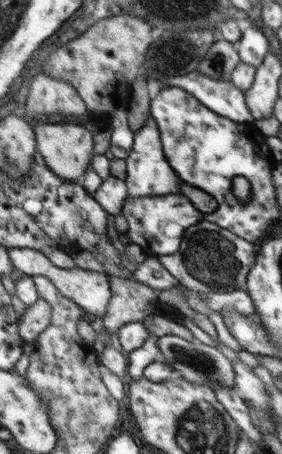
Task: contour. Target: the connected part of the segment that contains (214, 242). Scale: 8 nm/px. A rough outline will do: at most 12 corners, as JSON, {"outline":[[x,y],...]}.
{"outline":[[201,221],[156,254],[196,293],[245,288],[256,245]]}

